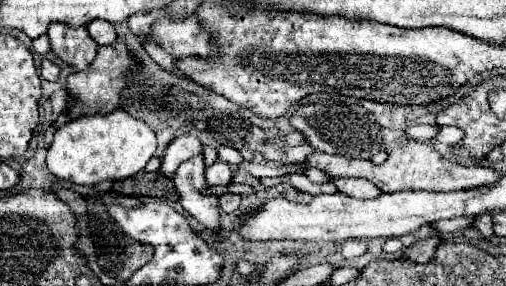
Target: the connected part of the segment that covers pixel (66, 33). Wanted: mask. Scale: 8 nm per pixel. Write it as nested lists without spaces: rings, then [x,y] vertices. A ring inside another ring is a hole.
[[[50,24],[48,38],[52,44],[52,52],[62,62],[74,66],[76,70],[84,70],[96,56],[98,44],[90,38],[84,26],[70,28],[64,24]]]

